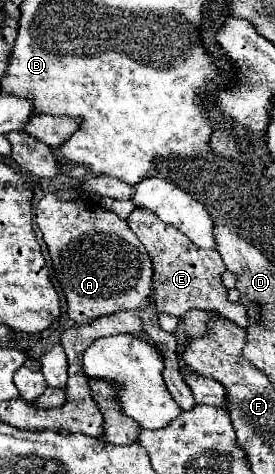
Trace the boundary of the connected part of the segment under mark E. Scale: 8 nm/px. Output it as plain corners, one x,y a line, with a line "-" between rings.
137,206
129,214
127,224
147,248
153,262
153,290
147,300
147,308
155,306
157,314
171,314
177,318
193,308
217,310
221,312
221,316
229,318
241,328
247,326
247,314
243,304
227,300
227,290
221,284
221,276
227,268
217,250
197,248
185,234
181,234
175,226
161,222
149,208

